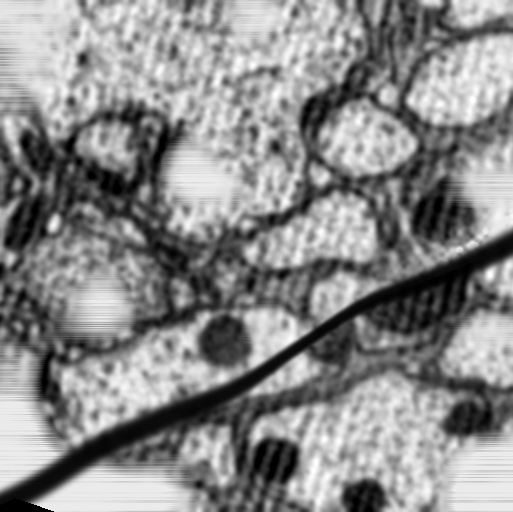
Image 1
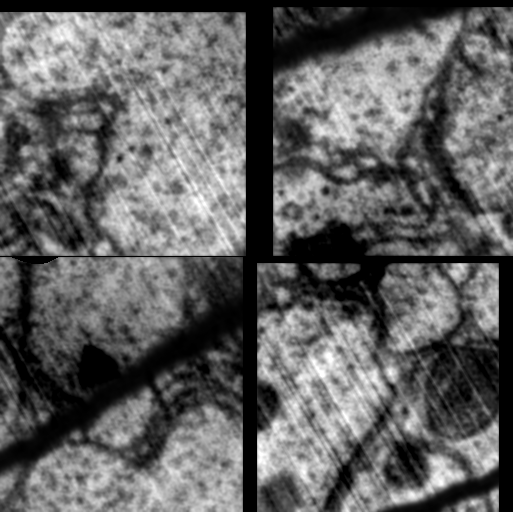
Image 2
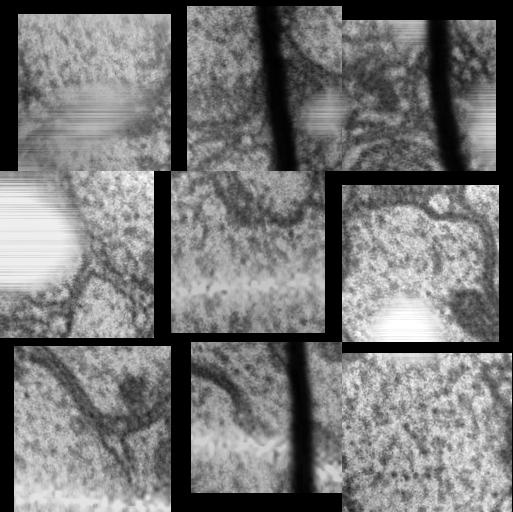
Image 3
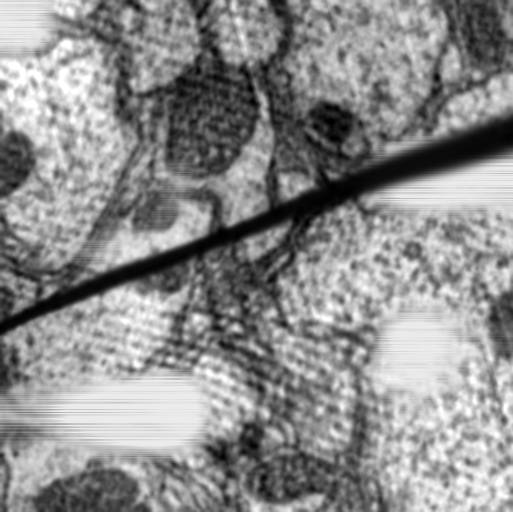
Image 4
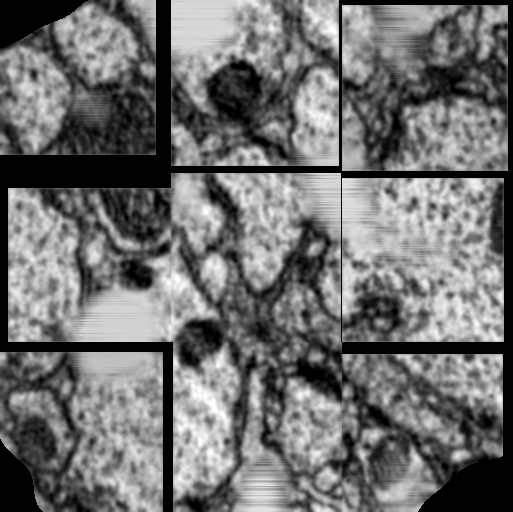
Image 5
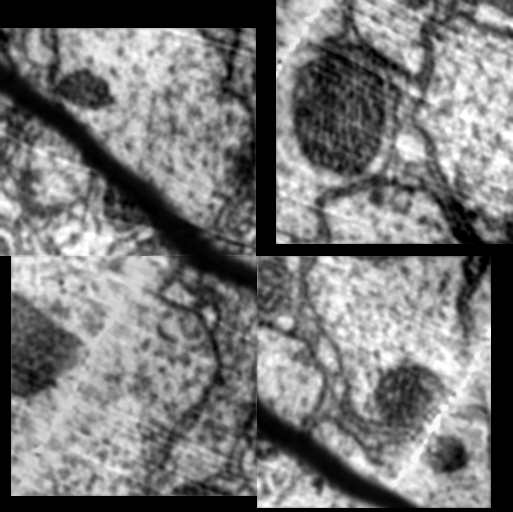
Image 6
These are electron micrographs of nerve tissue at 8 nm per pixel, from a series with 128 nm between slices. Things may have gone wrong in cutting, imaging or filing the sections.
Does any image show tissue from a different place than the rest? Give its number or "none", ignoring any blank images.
none

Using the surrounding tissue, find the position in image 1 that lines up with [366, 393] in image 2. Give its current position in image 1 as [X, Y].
[384, 396]

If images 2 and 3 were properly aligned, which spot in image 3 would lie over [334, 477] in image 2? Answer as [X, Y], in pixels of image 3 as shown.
[73, 371]

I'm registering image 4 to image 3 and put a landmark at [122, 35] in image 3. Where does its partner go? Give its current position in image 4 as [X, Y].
[56, 348]

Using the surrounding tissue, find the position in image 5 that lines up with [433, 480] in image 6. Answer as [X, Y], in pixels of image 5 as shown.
[281, 205]

